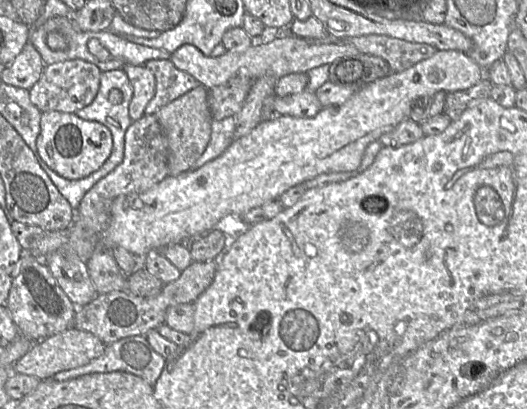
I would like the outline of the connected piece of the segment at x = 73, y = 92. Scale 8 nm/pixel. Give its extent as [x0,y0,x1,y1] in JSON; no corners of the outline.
[29,59,102,113]

